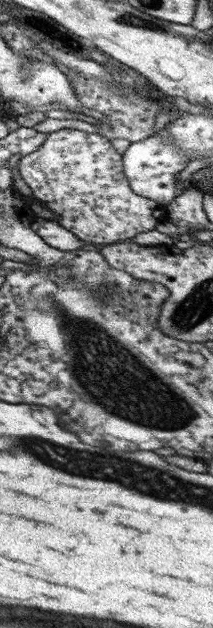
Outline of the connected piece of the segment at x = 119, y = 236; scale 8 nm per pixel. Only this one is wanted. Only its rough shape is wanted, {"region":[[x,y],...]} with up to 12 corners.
{"region":[[63,128],[18,159],[51,221],[80,241],[154,230],[105,138]]}

